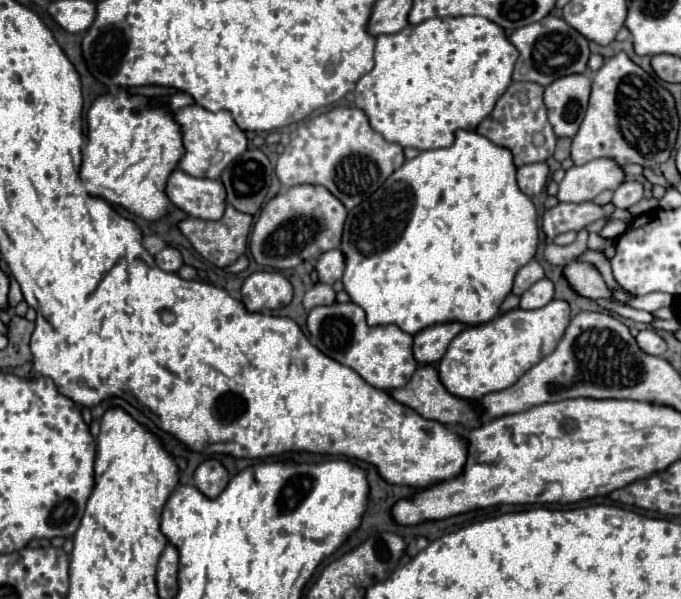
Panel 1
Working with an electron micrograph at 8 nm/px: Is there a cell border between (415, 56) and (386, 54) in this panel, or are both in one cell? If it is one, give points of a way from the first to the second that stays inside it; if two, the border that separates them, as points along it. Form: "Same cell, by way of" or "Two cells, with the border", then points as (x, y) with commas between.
Same cell, by way of (400, 59)

